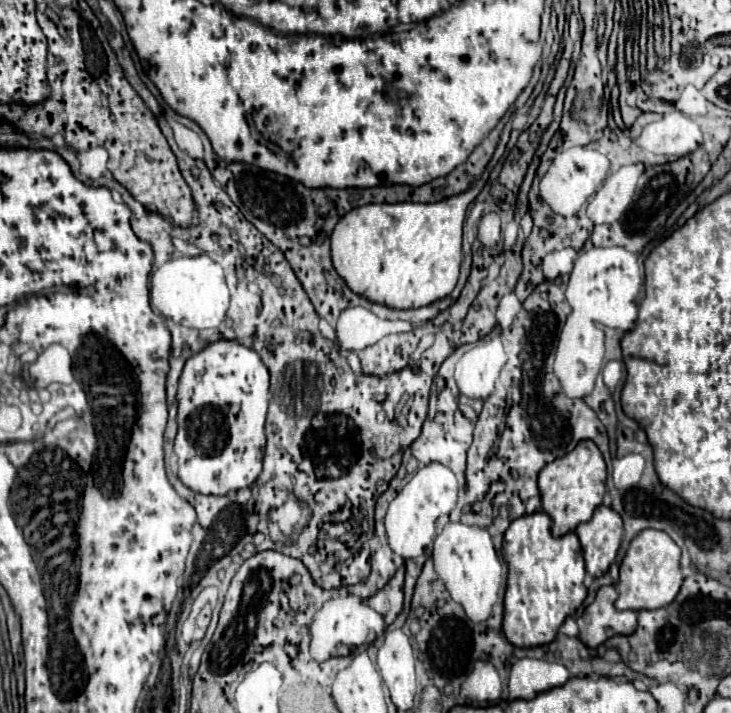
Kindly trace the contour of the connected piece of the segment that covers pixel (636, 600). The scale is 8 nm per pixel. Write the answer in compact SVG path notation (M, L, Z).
M644 529L638 537L632 539L626 557L620 565L620 581L616 583L618 599L616 609L660 609L672 603L684 577L680 573L680 549L678 545L662 531Z

